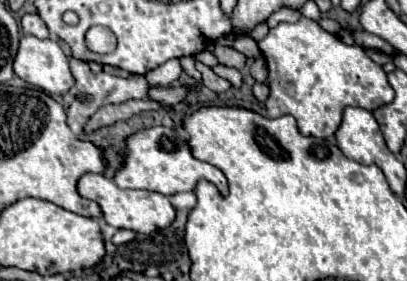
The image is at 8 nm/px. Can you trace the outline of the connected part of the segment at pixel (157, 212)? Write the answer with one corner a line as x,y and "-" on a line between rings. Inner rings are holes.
84,174
78,182
78,192
80,196
98,202
104,212
104,220
114,228
128,228
134,232
154,232
168,228
176,216
168,196
148,190
122,190
116,186
114,180
108,180
102,174

